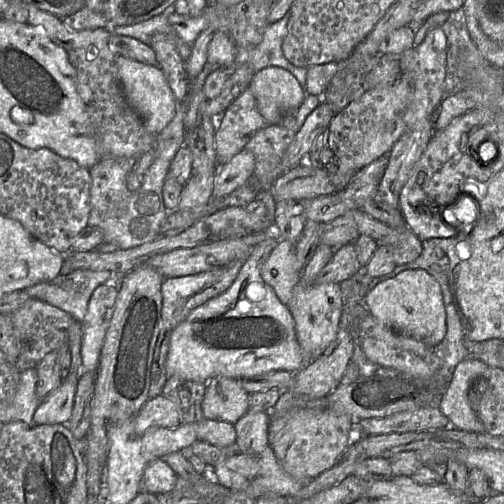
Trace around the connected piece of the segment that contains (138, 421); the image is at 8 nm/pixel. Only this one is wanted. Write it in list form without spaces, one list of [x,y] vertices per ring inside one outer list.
[[[163,394],[145,402],[134,417],[135,436],[142,436],[152,427],[176,428],[180,426],[181,418],[178,406]]]

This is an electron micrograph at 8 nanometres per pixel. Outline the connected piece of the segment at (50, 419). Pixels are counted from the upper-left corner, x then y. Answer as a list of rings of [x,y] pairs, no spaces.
[[[69,373],[44,400],[33,415],[34,425],[67,424],[72,411],[80,374]]]

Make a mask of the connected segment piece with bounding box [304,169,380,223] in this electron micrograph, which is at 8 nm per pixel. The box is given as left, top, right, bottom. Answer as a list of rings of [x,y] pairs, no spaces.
[[[359,170],[348,185],[339,192],[304,200],[305,216],[316,222],[329,222],[351,209],[361,209],[364,203],[378,193],[380,180]]]

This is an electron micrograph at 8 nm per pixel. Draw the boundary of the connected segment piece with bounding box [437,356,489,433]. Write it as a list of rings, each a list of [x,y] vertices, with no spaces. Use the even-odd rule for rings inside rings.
[[[471,356],[456,366],[449,385],[437,403],[452,426],[475,433],[484,432],[484,425],[471,401],[471,389],[488,369],[487,364]]]

